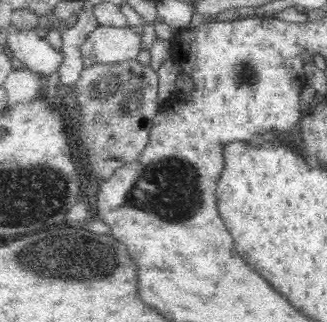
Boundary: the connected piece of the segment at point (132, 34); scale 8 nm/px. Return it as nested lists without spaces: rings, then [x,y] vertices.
[[[99,26],[80,46],[83,66],[134,60],[142,50],[140,42],[141,36],[130,26]]]

